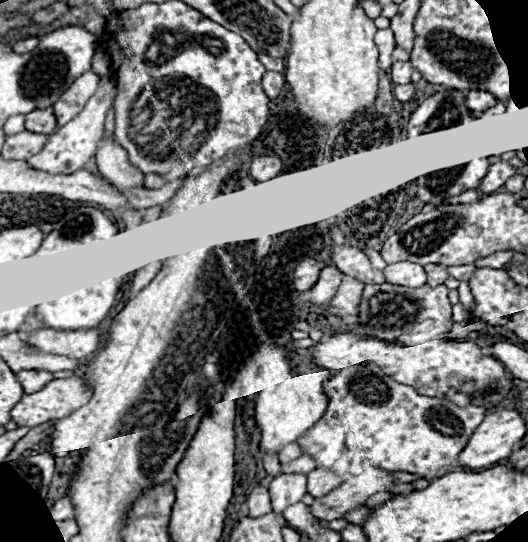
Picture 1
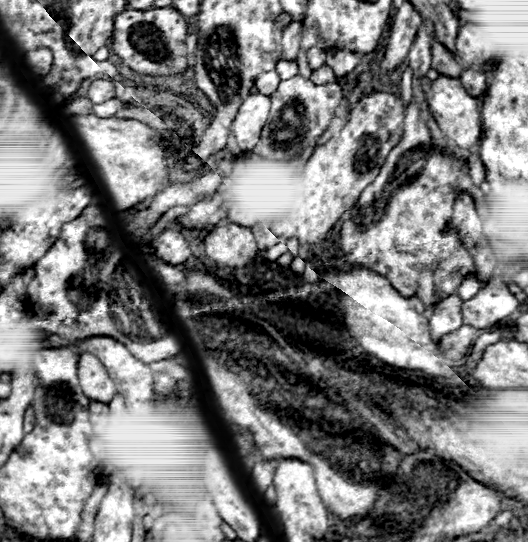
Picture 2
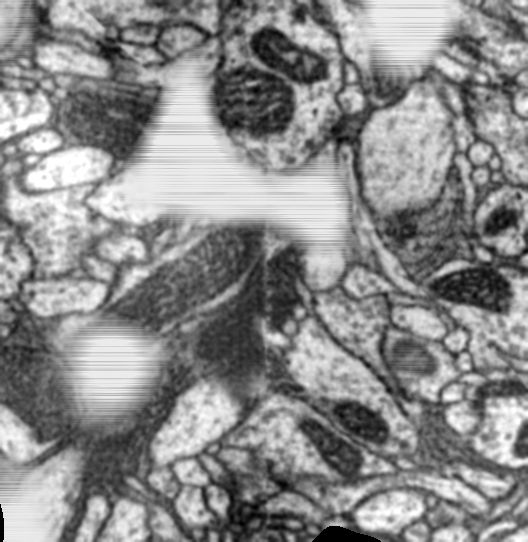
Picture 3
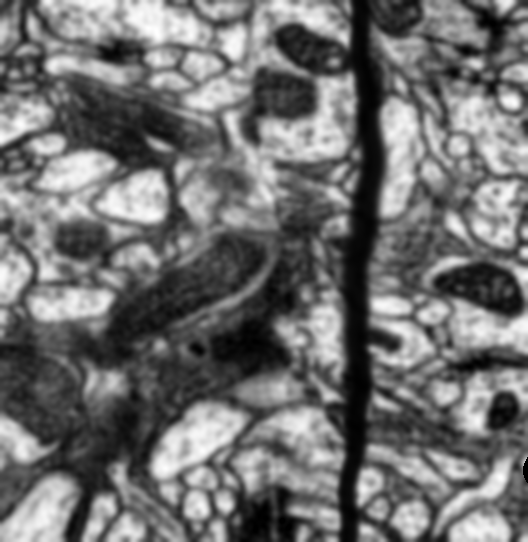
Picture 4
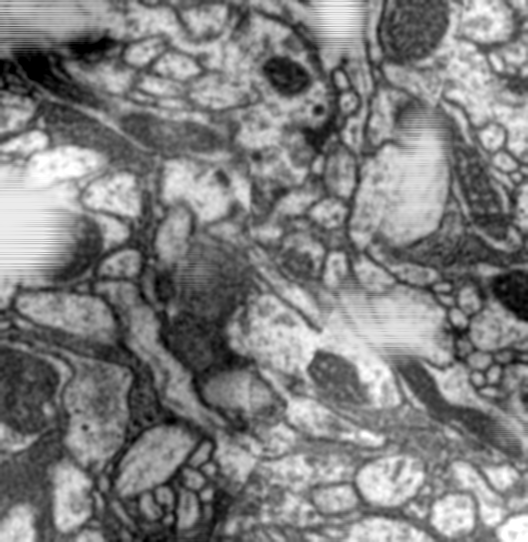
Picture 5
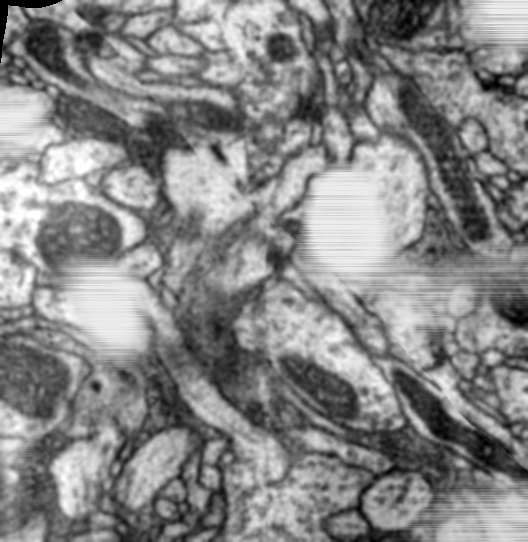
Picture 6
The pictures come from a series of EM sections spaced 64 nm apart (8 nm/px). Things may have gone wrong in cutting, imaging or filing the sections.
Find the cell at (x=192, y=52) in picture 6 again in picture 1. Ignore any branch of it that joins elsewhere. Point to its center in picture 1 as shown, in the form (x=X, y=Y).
(x=70, y=106)

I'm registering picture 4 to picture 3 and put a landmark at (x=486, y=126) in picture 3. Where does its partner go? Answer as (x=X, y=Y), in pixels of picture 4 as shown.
(x=467, y=122)

